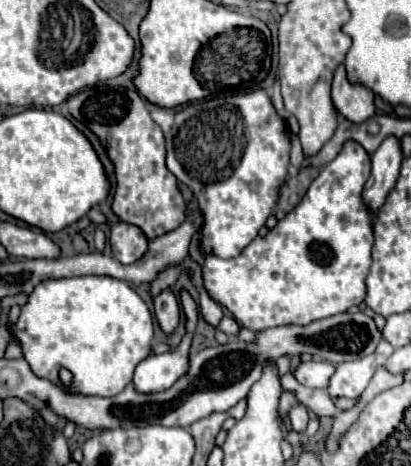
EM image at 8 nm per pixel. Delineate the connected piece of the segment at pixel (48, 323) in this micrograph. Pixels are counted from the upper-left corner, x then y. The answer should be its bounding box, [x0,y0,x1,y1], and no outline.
[16,277,154,397]

